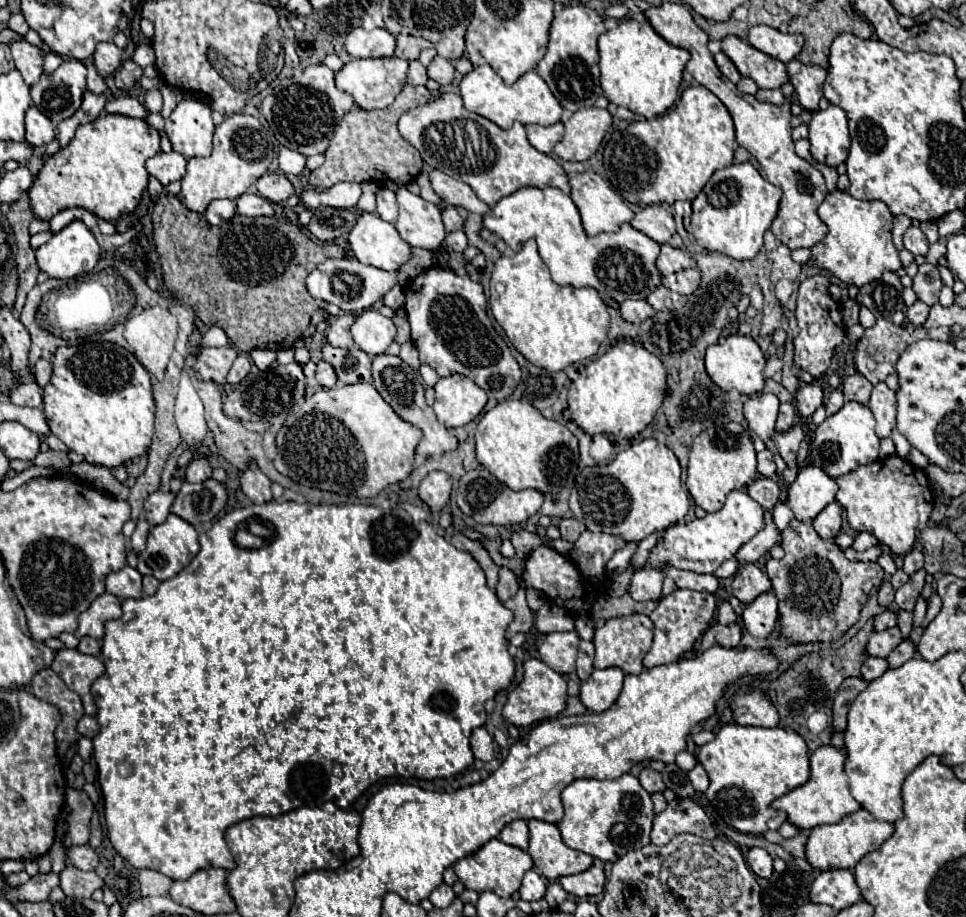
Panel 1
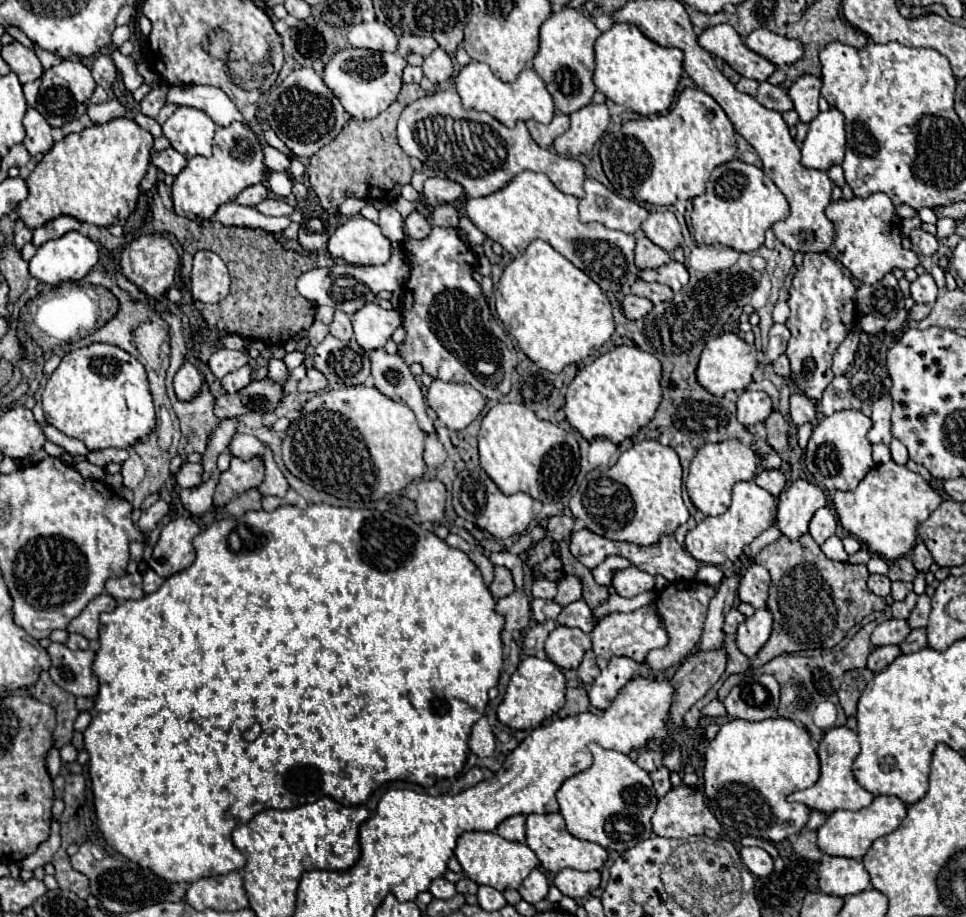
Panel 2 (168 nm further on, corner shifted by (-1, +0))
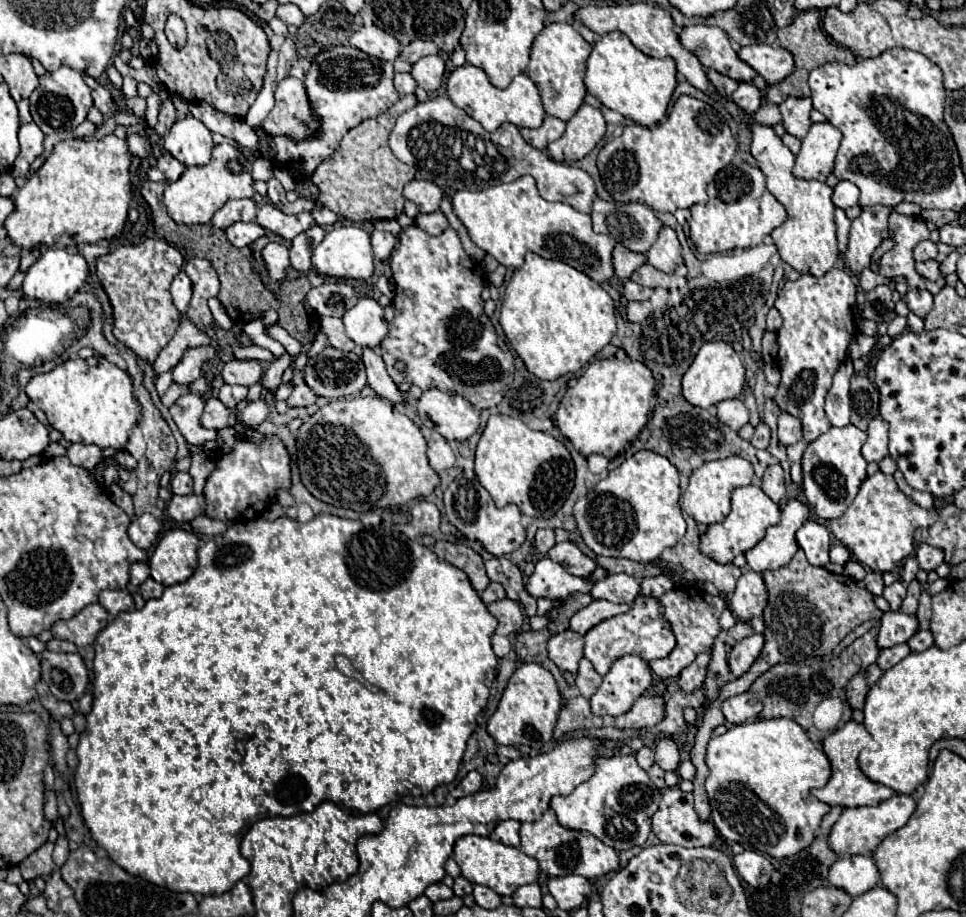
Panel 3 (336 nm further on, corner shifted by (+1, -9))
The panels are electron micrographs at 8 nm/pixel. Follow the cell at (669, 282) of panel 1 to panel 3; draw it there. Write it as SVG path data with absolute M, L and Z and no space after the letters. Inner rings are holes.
M649 263L641 265L639 269L635 269L633 275L631 275L631 279L633 279L635 283L645 285L645 287L665 287L665 289L669 289L669 283L671 283L671 275L665 275L665 273L657 271L657 269L655 269L653 265L649 265Z

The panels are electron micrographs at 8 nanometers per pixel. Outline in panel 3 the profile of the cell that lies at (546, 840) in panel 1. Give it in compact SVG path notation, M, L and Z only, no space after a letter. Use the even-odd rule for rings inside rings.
M547 809L541 819L531 821L531 823L521 823L519 829L521 835L521 849L535 857L539 861L539 867L551 875L551 877L559 877L559 875L581 875L587 879L593 877L601 877L609 871L619 869L619 853L605 845L601 839L593 837L587 831L577 831L577 829L567 829L563 825L557 823L557 817L553 815L551 809Z

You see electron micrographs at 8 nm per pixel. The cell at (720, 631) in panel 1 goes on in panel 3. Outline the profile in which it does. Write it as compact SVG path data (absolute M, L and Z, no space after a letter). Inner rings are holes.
M641 695L631 711L615 717L617 729L643 729L653 727L663 717L663 697L649 697Z

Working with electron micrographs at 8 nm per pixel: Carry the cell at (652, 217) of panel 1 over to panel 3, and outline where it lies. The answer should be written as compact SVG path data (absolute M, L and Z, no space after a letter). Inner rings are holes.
M671 227L661 229L657 243L647 253L647 261L663 273L673 273L683 263L679 239Z

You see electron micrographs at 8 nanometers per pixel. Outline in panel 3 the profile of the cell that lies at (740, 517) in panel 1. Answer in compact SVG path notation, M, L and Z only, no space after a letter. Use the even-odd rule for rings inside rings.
M757 485L737 487L731 495L731 513L725 517L723 523L711 525L707 533L701 535L701 551L711 555L719 563L731 563L733 557L755 547L765 537L765 529L769 525L779 523L779 515L781 515L779 505L771 501L771 497L761 487Z

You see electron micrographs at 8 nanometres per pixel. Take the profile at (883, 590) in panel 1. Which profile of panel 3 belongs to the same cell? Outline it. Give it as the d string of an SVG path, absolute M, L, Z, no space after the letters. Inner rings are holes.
M867 569L867 575L865 575L865 587L867 587L867 591L869 593L873 593L873 595L881 595L883 593L883 577L881 577L881 573L879 571L873 571L873 569Z

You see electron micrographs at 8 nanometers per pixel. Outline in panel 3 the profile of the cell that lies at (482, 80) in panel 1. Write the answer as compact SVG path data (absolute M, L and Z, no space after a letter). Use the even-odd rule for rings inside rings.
M465 63L461 67L457 67L449 79L447 79L447 95L449 99L461 107L467 115L471 115L473 119L477 119L489 133L497 131L501 123L513 123L515 127L529 127L529 129L535 129L543 123L545 119L545 109L543 109L543 103L541 103L541 97L539 97L539 91L535 87L535 83L527 77L527 75L517 75L509 87L505 89L497 89L495 85L491 85L491 81L487 79L485 71L471 65L471 63Z

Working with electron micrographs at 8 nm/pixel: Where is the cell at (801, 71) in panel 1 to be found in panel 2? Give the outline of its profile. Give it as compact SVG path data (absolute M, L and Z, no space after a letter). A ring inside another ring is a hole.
M805 74L805 76L797 78L793 82L793 86L789 88L789 96L795 104L795 110L797 110L801 122L811 122L819 114L817 100L819 100L821 86L823 86L821 78Z

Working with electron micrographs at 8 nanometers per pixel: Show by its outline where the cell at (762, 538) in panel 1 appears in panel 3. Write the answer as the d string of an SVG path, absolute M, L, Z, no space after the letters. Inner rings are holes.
M701 653L689 667L685 667L679 675L679 689L685 693L693 693L701 687L705 679L705 667L709 663L709 653Z

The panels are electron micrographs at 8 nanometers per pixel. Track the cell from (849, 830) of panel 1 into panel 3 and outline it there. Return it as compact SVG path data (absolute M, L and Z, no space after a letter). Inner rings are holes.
M895 795L875 807L851 807L845 809L829 835L829 847L839 855L871 855L879 843L899 827L903 827L915 811L915 799L911 795Z

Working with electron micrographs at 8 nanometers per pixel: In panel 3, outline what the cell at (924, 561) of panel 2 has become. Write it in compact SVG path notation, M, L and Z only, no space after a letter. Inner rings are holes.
M921 543L919 547L917 547L917 559L919 559L919 565L921 565L921 569L925 569L925 571L933 571L933 569L937 569L941 563L943 563L943 549L937 549L937 547L933 547L933 545L927 545L927 543Z

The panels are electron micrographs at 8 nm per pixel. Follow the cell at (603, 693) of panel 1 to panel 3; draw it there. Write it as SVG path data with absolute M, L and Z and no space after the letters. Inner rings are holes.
M623 655L613 663L603 677L601 687L591 697L591 709L599 717L623 715L651 687L651 683L653 673L649 663L637 655Z

